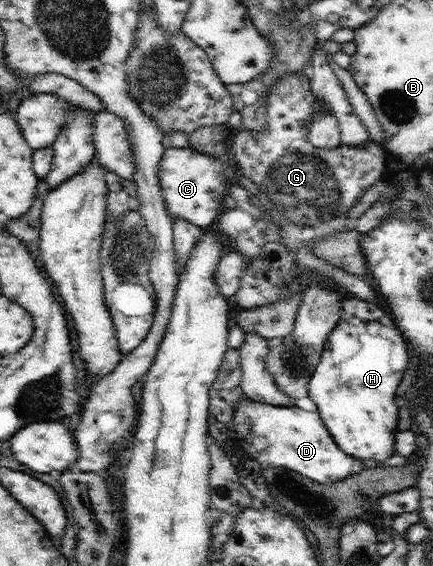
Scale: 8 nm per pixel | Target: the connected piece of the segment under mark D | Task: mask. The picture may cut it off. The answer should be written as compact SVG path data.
M243 396L235 406L232 427L238 440L235 443L250 459L255 459L263 468L279 468L281 470L286 468L322 484L343 479L360 466L355 459L346 455L334 443L317 410L305 411L296 405L293 407L274 406L253 400L249 396Z

